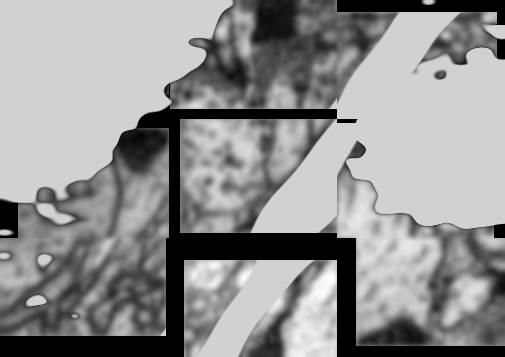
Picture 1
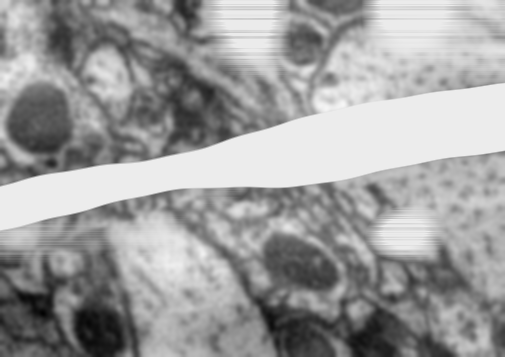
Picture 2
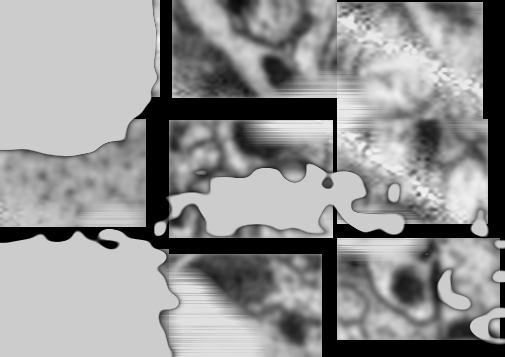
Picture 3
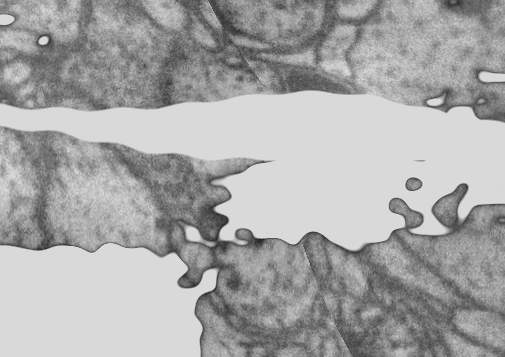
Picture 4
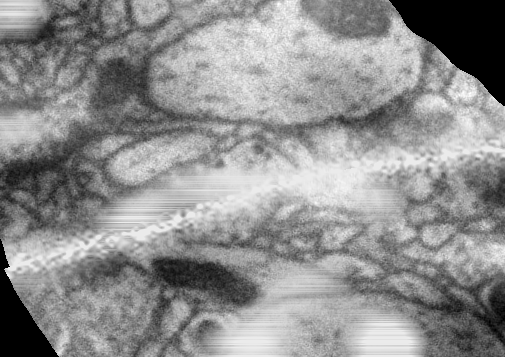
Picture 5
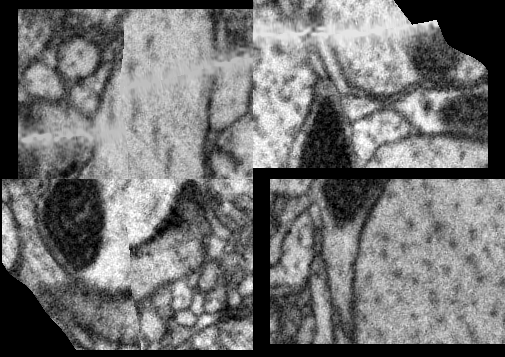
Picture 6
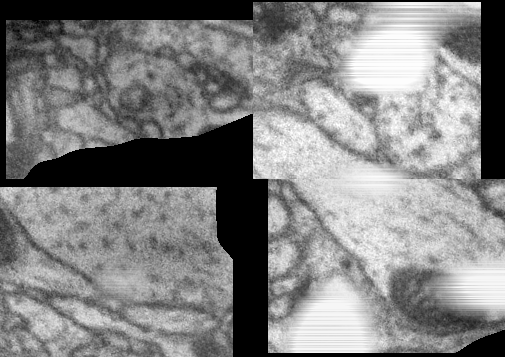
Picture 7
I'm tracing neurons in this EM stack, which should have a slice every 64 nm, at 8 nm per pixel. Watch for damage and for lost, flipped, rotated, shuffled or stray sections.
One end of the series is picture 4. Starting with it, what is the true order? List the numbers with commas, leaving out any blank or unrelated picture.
4, 6, 7, 1, 5, 3, 2

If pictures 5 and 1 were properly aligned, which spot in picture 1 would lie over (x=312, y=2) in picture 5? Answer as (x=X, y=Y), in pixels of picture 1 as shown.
(x=405, y=339)

